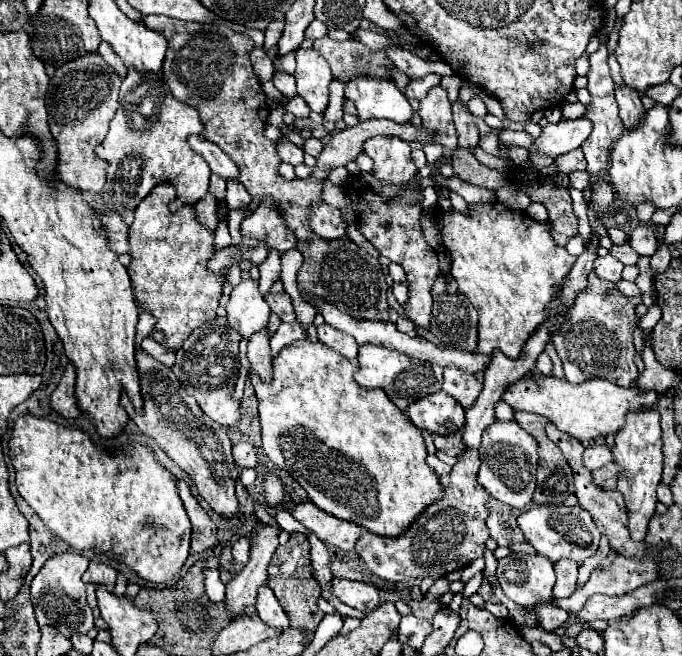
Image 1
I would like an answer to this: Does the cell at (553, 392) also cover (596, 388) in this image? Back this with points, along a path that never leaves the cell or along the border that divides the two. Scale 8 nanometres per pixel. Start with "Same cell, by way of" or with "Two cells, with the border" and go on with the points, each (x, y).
Same cell, by way of (575, 391)

